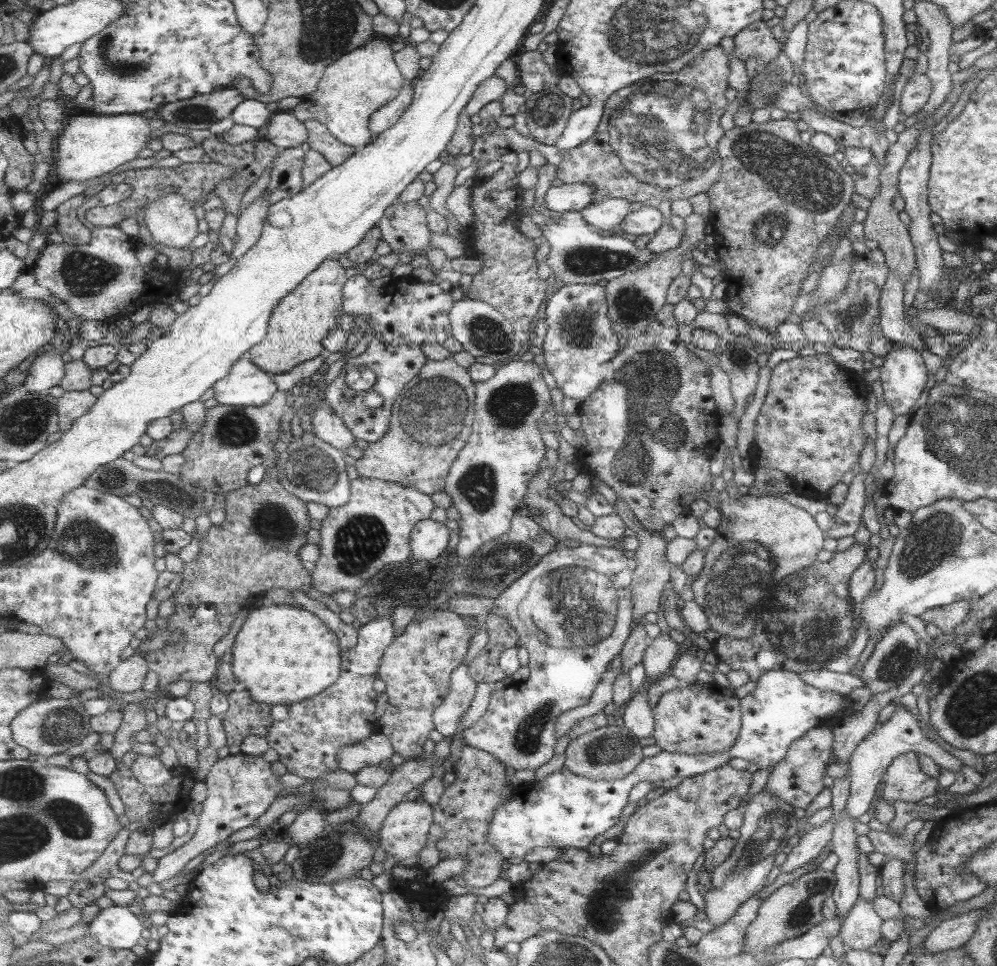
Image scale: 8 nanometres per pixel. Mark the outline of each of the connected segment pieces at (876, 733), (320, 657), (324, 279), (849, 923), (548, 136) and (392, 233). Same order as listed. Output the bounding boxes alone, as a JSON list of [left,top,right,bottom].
[[844,705,961,819],[232,604,342,706],[247,258,349,375],[839,899,883,950],[527,86,574,145],[378,202,433,254]]

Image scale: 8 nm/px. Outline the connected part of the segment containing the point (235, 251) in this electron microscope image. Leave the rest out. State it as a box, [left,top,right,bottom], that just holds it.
[229,193,271,260]

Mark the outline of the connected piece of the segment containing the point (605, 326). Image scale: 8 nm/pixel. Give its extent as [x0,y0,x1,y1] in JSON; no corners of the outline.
[542,284,619,401]

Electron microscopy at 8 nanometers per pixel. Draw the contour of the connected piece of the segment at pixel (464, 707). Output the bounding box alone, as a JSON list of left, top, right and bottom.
[435,664,478,737]

